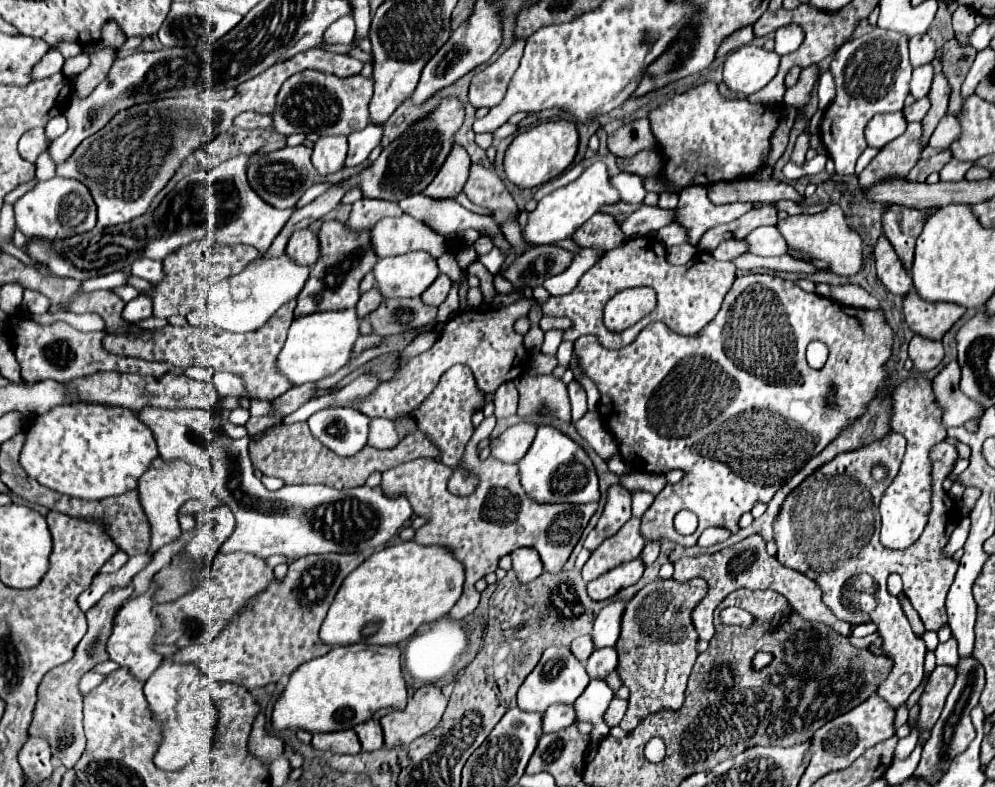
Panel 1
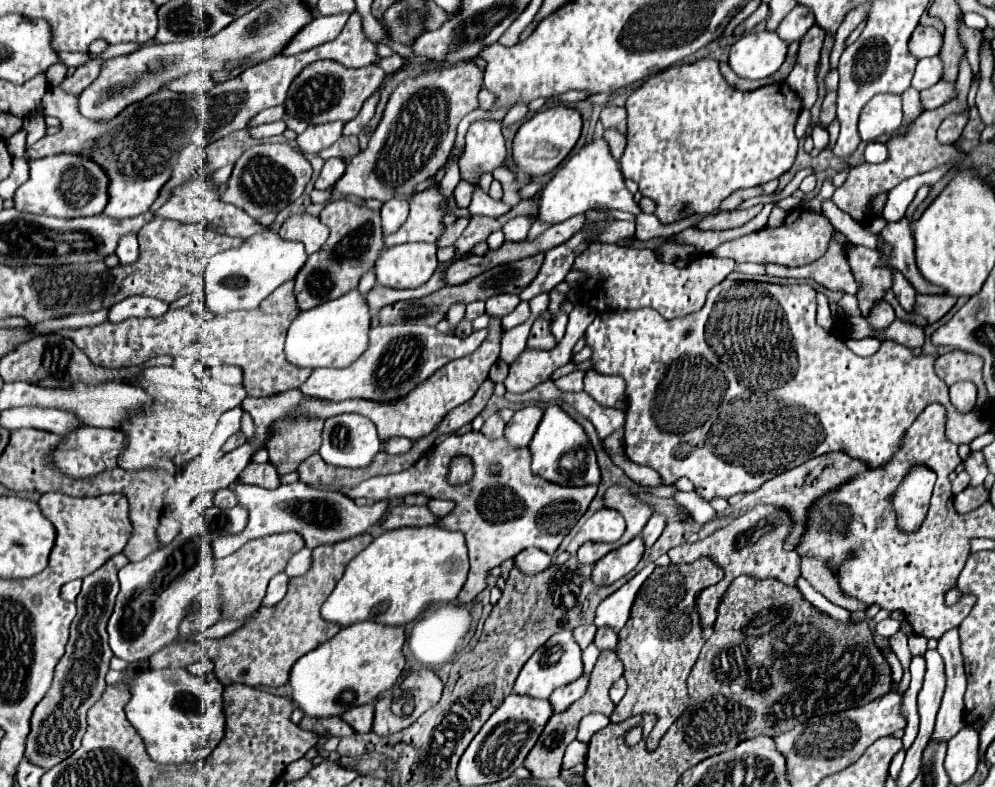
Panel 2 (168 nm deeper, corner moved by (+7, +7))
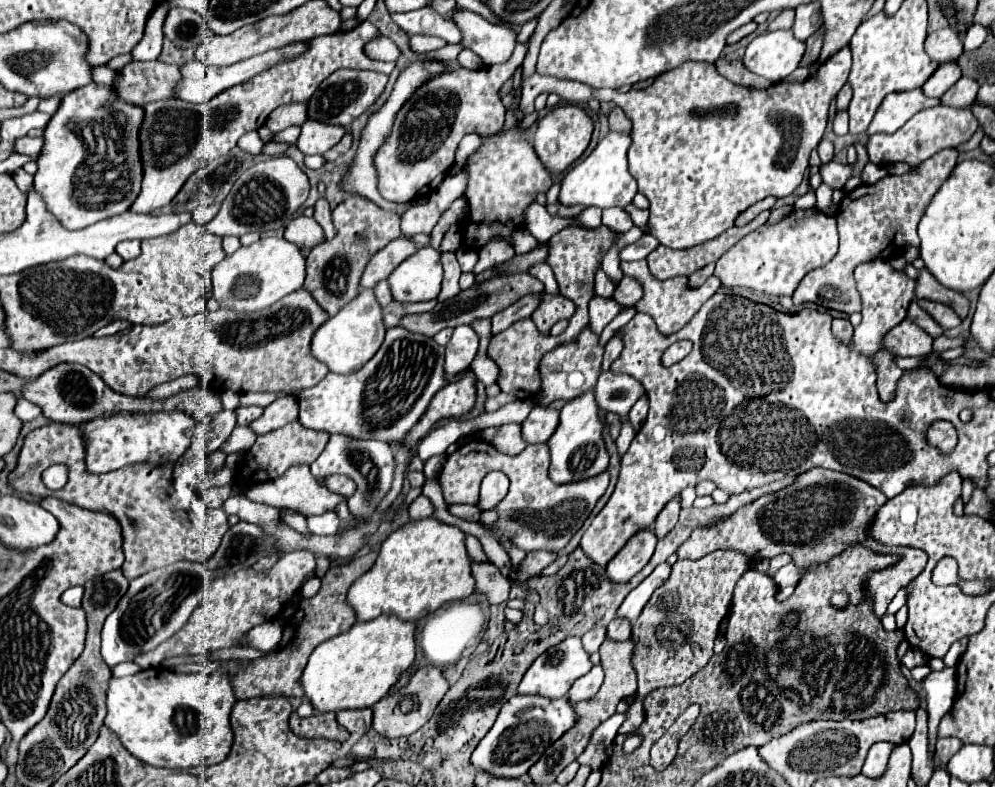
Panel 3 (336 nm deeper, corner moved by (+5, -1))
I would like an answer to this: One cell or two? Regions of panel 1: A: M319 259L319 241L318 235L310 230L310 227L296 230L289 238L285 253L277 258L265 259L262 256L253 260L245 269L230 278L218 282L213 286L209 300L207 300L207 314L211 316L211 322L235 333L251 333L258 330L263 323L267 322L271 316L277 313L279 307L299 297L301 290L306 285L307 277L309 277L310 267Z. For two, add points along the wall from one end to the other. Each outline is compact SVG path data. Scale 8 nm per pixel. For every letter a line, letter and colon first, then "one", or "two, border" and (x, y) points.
A: two, border (284, 254), (300, 265), (307, 265), (309, 267)

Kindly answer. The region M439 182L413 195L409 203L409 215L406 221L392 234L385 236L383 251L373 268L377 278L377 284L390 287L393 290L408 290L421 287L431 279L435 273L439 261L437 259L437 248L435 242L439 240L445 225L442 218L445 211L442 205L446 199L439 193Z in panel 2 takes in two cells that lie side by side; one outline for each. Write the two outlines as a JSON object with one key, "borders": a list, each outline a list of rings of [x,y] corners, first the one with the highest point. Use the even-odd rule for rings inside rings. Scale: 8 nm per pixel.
{"borders":[[[[439,182],[413,195],[409,203],[409,215],[406,221],[392,234],[385,236],[383,250],[414,242],[431,242],[439,240],[445,225],[442,218],[445,211],[442,205],[446,199],[439,193]]],[[[431,242],[404,243],[381,251],[373,268],[377,284],[393,290],[421,287],[438,267],[436,254]]]]}

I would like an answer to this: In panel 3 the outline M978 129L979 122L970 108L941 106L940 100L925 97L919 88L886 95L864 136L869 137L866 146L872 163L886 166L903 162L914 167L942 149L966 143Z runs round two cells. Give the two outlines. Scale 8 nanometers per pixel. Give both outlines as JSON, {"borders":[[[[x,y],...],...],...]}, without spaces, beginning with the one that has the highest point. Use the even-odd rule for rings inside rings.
{"borders":[[[[921,88],[890,93],[880,103],[864,136],[870,138],[874,134],[891,135],[896,133],[921,109],[939,105],[940,100],[925,97]]],[[[941,105],[927,107],[913,115],[896,133],[871,135],[866,145],[867,154],[870,161],[876,165],[886,166],[886,164],[903,162],[914,167],[942,149],[956,148],[966,143],[978,129],[979,122],[970,108],[952,108]]]]}

